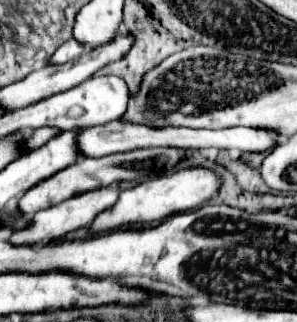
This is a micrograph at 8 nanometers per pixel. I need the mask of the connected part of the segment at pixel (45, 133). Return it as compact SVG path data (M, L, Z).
M36 129L30 137L28 137L28 141L26 141L26 149L34 149L34 147L40 147L42 143L46 143L46 139L52 139L54 135L58 135L60 131L52 131L52 129Z

